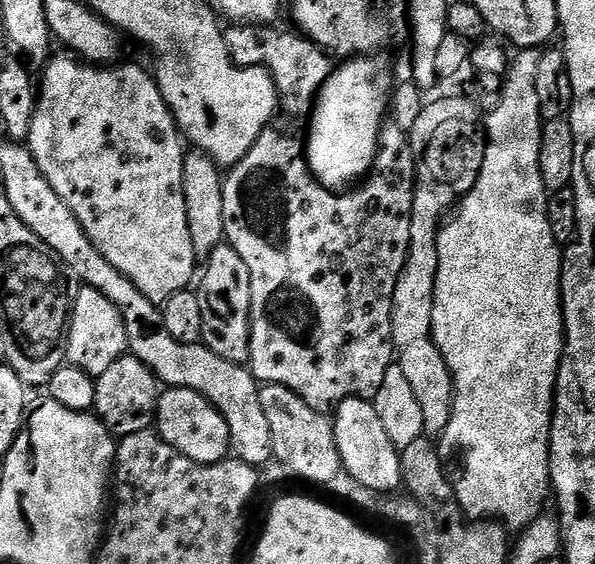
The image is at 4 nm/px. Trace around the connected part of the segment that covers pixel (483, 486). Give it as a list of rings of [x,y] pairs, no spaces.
[[[520,48],[516,55],[511,55],[510,61],[506,66],[506,73],[502,78],[502,89],[498,94],[498,101],[496,107],[489,112],[488,118],[486,114],[486,133],[488,136],[488,147],[486,148],[486,156],[482,160],[482,172],[478,176],[478,180],[474,184],[474,188],[470,188],[468,194],[463,195],[459,199],[458,205],[455,207],[452,219],[445,221],[440,227],[439,234],[437,236],[437,248],[438,248],[438,270],[437,270],[437,283],[434,284],[434,310],[433,310],[433,324],[432,324],[432,338],[439,348],[442,357],[445,358],[445,364],[448,365],[449,372],[452,373],[452,380],[455,386],[455,395],[452,399],[452,415],[450,416],[449,426],[444,430],[444,433],[440,435],[438,442],[445,451],[448,450],[461,450],[464,453],[464,471],[460,474],[460,479],[455,479],[454,482],[454,501],[465,515],[472,520],[495,520],[503,524],[509,531],[519,532],[532,523],[535,518],[541,517],[542,511],[540,510],[544,506],[544,497],[549,497],[550,483],[552,481],[552,469],[550,468],[550,440],[552,439],[552,405],[556,403],[556,374],[560,371],[560,361],[564,355],[564,302],[560,299],[560,268],[562,265],[562,248],[554,240],[554,232],[550,232],[550,220],[548,219],[548,200],[549,193],[545,190],[542,184],[542,172],[540,171],[540,131],[542,129],[542,119],[540,117],[540,109],[538,108],[538,88],[536,87],[536,77],[538,76],[538,60],[541,56],[541,51],[537,50],[524,50],[528,48]]]

